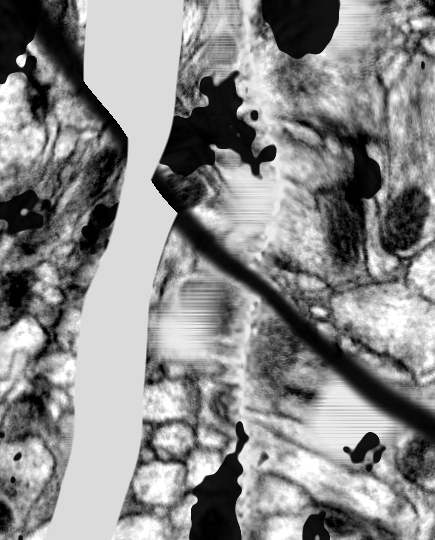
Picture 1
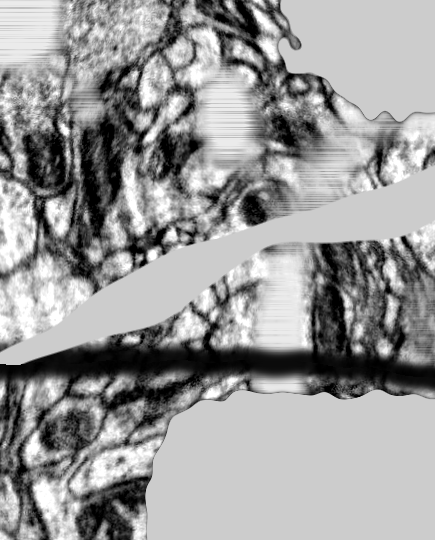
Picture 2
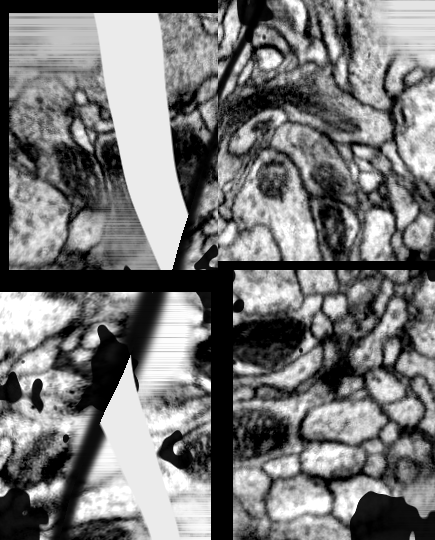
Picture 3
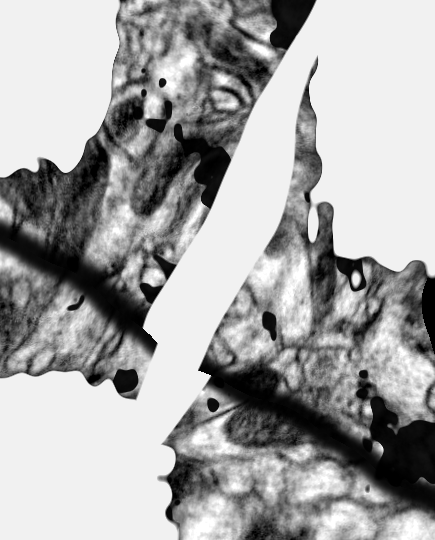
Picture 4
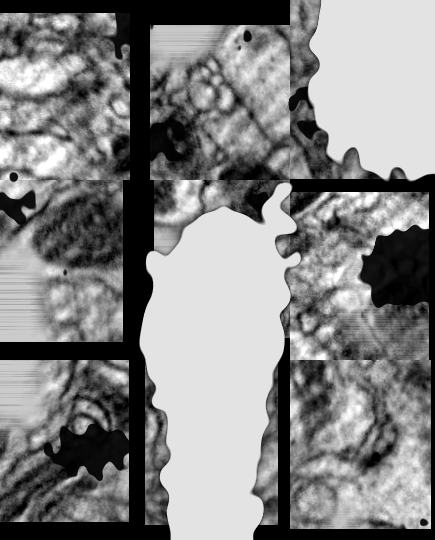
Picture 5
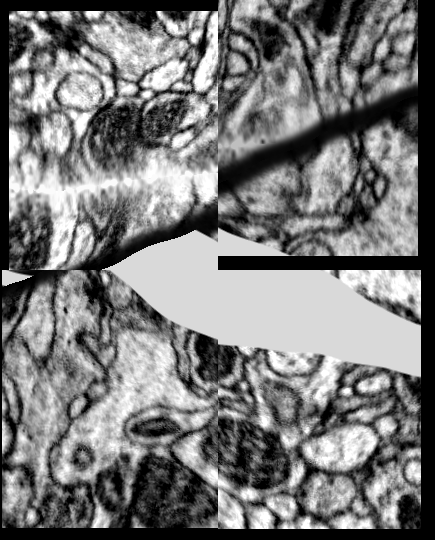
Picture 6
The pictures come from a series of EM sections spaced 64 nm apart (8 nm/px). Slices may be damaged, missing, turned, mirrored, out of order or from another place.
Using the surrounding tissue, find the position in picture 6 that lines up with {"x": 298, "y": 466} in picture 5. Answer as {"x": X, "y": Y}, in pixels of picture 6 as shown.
{"x": 296, "y": 223}

